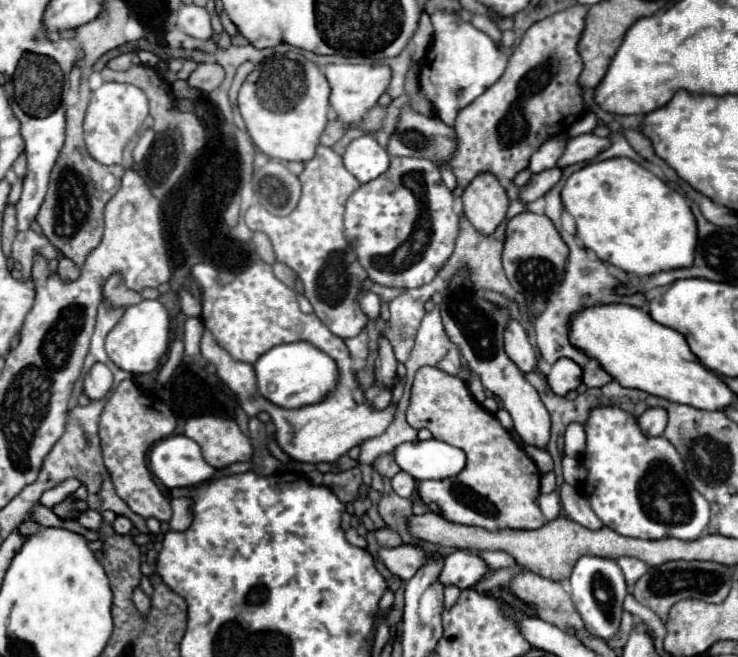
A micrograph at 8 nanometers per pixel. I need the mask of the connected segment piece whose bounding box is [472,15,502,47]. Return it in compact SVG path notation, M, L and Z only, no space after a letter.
M474 15L472 17L472 25L480 31L484 31L488 37L492 37L492 41L500 47L500 37L502 37L502 31L488 19L488 17L482 17L482 15Z

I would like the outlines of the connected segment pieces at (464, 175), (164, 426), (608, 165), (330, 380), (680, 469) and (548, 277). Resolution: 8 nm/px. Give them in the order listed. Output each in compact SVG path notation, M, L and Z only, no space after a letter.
M572 5L562 9L538 23L534 23L522 37L520 45L508 59L506 71L496 81L496 85L488 87L472 105L464 107L456 117L456 135L458 135L458 149L456 155L450 159L450 167L462 185L470 185L478 173L492 173L498 181L512 181L516 173L528 167L532 153L550 137L568 131L572 123L586 115L586 103L582 99L582 89L578 85L578 77L582 73L582 59L578 55L578 41L584 31L588 7L586 5Z
M132 379L122 381L112 391L100 415L100 441L102 441L104 465L110 471L114 489L128 503L128 507L134 513L142 515L144 519L156 517L160 521L170 521L172 517L170 499L154 483L152 473L148 471L146 465L146 453L156 441L172 435L174 429L176 429L176 417L170 415L168 405L158 405L156 401L152 401L136 387Z
M614 157L574 171L562 187L562 203L574 217L584 247L622 271L654 275L694 261L698 231L690 205L676 189L632 159Z
M304 341L272 347L254 363L254 373L256 373L258 393L270 403L278 407L286 407L286 409L296 409L302 405L318 403L338 383L336 363L326 353L322 353L320 349Z
M618 407L594 409L584 429L584 467L588 469L584 493L606 527L638 539L676 537L694 541L704 535L710 505L688 485L684 463L670 441L664 437L646 437L638 421Z
M524 211L508 221L504 255L502 255L504 271L510 285L518 293L522 293L530 303L548 301L550 295L556 293L564 277L566 259L568 259L568 245L562 241L556 227L546 215Z

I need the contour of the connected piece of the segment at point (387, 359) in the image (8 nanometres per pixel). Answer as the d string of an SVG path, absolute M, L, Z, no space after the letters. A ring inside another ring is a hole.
M386 337L378 339L378 357L376 357L376 381L380 385L392 385L392 379L396 375L396 357L392 351L392 345Z

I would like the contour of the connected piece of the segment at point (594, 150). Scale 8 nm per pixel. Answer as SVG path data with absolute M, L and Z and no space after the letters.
M594 133L578 135L578 137L568 141L564 155L558 159L558 167L568 167L568 165L574 165L574 163L592 161L598 153L602 153L610 145L612 145L610 137L598 137Z

